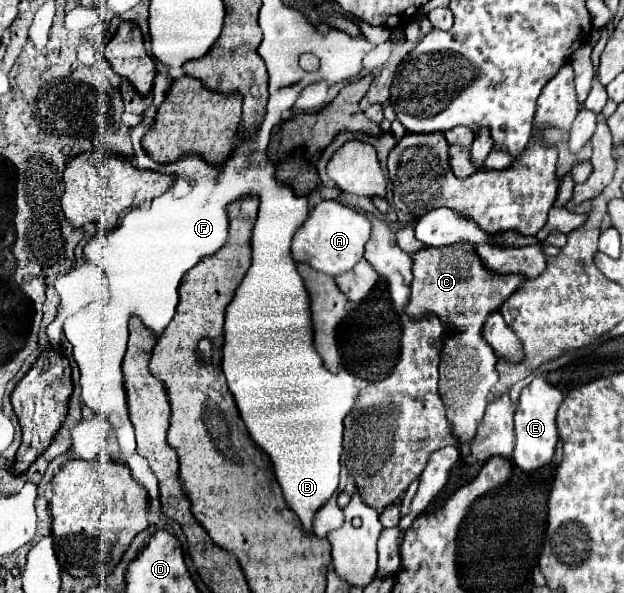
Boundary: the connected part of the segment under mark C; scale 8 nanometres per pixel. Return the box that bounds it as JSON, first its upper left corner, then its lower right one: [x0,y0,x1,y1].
[404,243,524,447]

